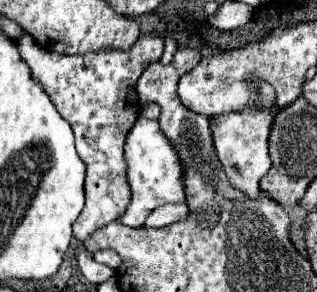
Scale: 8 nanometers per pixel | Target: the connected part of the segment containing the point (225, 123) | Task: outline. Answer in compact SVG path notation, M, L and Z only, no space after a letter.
M256 83L256 87L260 87L262 91L262 105L252 109L252 111L242 111L242 113L224 113L224 115L216 115L210 119L210 131L212 131L212 141L214 141L214 149L216 149L216 155L224 167L224 173L228 175L228 181L232 187L236 187L238 191L244 191L250 199L258 199L260 197L260 179L268 173L272 161L270 161L270 155L268 155L268 135L270 135L270 125L274 121L274 115L272 111L278 111L278 109L272 109L272 101L274 101L274 89L266 83Z

